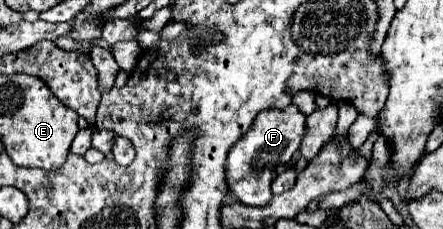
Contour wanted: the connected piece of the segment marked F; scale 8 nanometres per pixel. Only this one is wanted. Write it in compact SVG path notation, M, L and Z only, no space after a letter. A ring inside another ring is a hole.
M293 103L285 109L265 109L255 117L253 129L249 129L249 133L245 133L245 137L241 137L241 141L237 141L237 145L229 151L227 181L231 193L235 193L241 203L251 207L263 207L271 201L273 171L277 165L287 163L299 149L301 139L307 131L305 119L307 115Z

